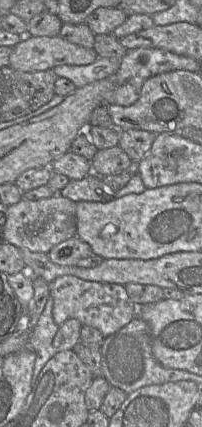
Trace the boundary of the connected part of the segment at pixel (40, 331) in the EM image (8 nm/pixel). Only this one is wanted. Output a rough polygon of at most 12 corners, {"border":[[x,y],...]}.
{"border":[[50,296],[25,349],[36,353],[32,388],[43,366],[56,353],[53,339],[59,326]]}

